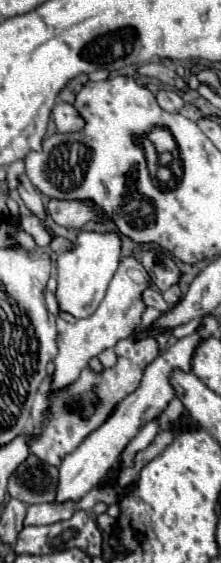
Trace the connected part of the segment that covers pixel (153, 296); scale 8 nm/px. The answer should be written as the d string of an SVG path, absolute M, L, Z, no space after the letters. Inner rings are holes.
M156 288L144 290L144 302L146 302L146 306L152 306L152 308L156 308L156 310L160 310L160 312L166 312L166 310L170 308L170 306L164 302L162 294L160 294Z

